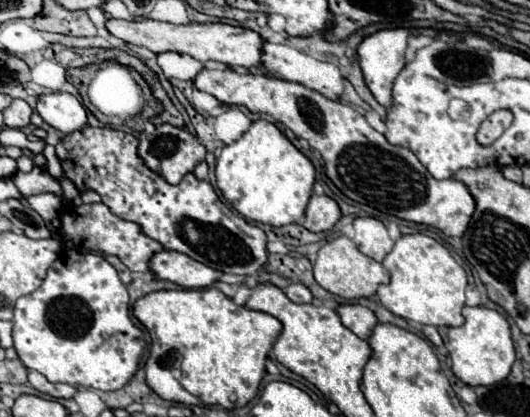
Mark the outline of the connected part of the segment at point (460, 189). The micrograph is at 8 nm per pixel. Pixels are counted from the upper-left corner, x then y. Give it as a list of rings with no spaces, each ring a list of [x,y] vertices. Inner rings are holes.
[[[203,69],[195,77],[195,87],[213,95],[223,105],[243,105],[251,113],[267,113],[289,127],[321,153],[327,177],[345,197],[367,203],[381,213],[435,227],[445,235],[461,237],[467,229],[471,211],[475,211],[475,199],[471,199],[467,187],[455,179],[437,181],[411,149],[391,145],[353,107],[331,101],[299,83],[265,75],[239,75],[233,69]]]

